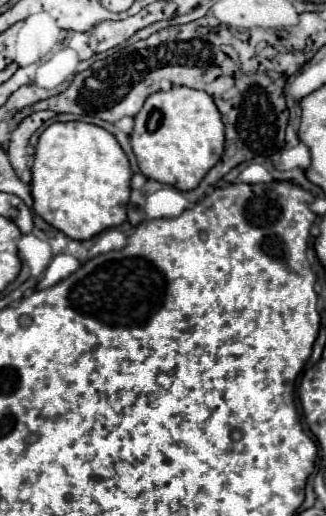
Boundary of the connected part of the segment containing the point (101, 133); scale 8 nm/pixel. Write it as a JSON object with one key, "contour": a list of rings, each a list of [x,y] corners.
{"contour":[[[82,121],[52,123],[40,135],[34,153],[34,211],[66,237],[88,241],[110,227],[120,227],[128,219],[130,179],[130,161],[112,133]]]}

